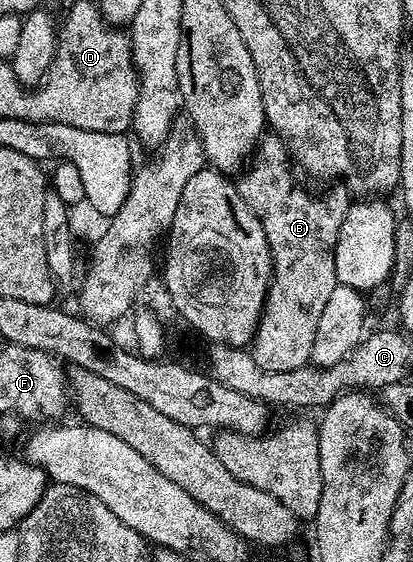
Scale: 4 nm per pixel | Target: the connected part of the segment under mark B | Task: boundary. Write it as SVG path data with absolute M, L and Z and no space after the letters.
M264 135L237 181L241 199L259 217L271 248L271 285L263 317L249 346L257 367L265 367L265 371L297 371L297 367L310 362L317 322L337 283L337 235L353 204L346 184L335 183L324 188L324 193L310 193L299 186L294 172L286 143L277 135Z

